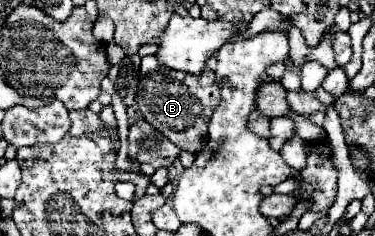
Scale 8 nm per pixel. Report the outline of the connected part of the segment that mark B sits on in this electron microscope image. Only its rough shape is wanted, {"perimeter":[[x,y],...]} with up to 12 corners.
{"perimeter":[[143,57],[135,103],[189,153],[219,103],[215,73],[187,75]]}

